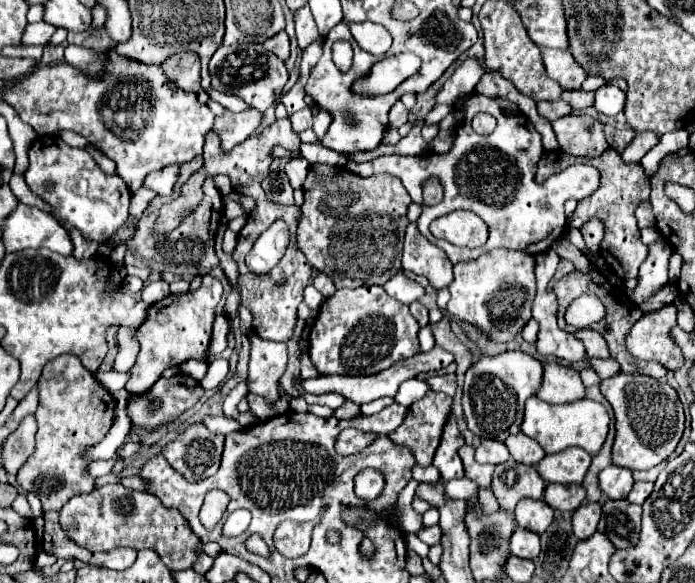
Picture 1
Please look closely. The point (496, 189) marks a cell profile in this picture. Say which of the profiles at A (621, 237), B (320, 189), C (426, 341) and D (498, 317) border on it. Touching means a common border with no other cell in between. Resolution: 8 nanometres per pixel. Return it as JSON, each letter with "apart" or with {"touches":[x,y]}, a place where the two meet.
{"A":{"touches":[599,182]},"B":{"touches":[382,173]},"C":"apart","D":{"touches":[487,251]}}

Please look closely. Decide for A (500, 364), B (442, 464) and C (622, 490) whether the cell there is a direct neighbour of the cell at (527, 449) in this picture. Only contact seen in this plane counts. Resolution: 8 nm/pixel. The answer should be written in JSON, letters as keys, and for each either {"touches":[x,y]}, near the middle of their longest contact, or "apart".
{"A":{"touches":[510,435]},"B":"apart","C":"apart"}

